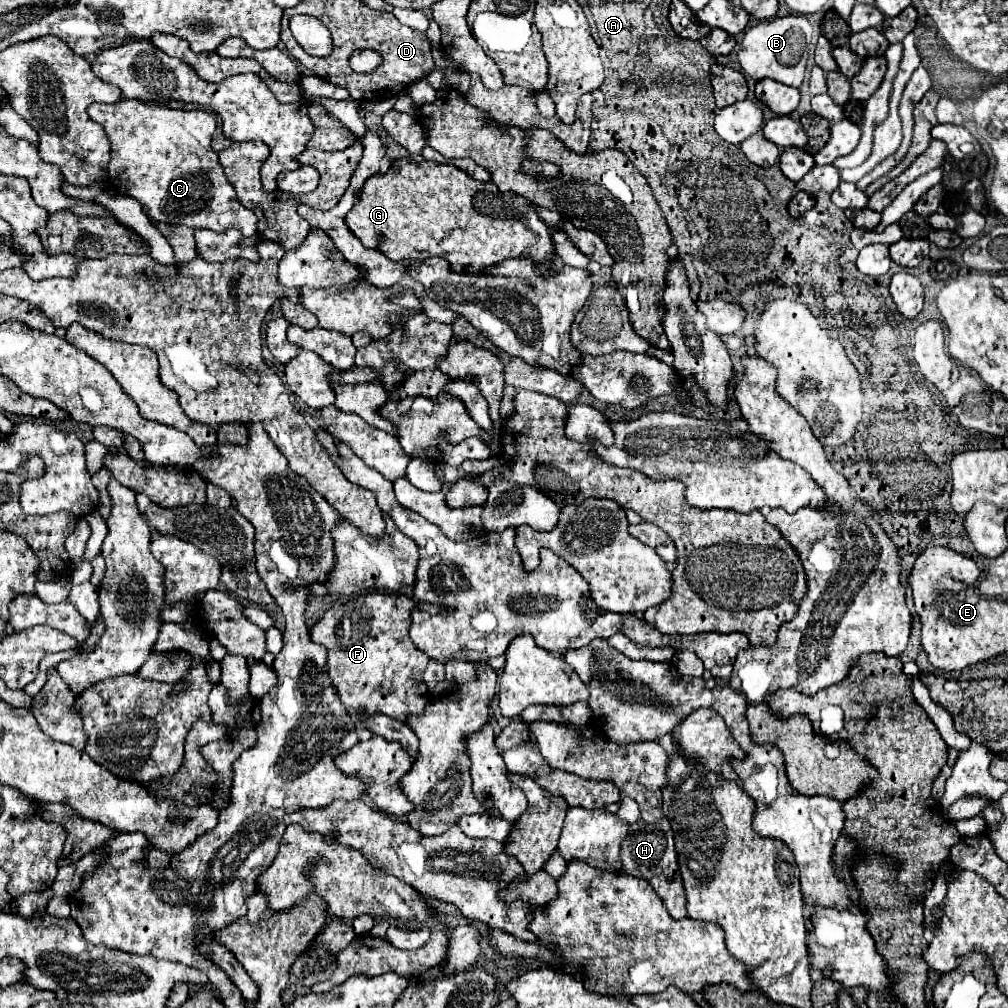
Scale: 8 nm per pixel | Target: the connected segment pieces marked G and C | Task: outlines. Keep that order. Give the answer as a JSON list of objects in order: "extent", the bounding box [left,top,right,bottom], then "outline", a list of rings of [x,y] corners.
[{"extent":[345,160,555,276],"outline":[[[395,160],[385,174],[375,174],[369,178],[361,190],[359,202],[345,216],[349,230],[367,248],[377,248],[391,260],[405,258],[445,258],[451,262],[451,270],[467,270],[467,274],[483,274],[485,268],[495,266],[505,258],[529,258],[543,266],[541,276],[553,276],[555,262],[555,230],[545,224],[535,206],[527,198],[511,192],[499,192],[493,182],[479,182],[467,176],[463,170],[451,164],[435,162],[411,162]]]},{"extent":[91,98,257,238],"outline":[[[119,98],[115,104],[91,104],[91,118],[99,122],[111,140],[111,162],[107,166],[109,178],[119,194],[137,198],[151,220],[167,224],[185,224],[189,228],[209,228],[223,232],[237,228],[247,238],[257,234],[257,218],[253,210],[239,204],[233,186],[227,182],[217,154],[211,150],[211,136],[215,132],[215,116],[207,110],[171,110],[145,106],[133,98]]]}]

